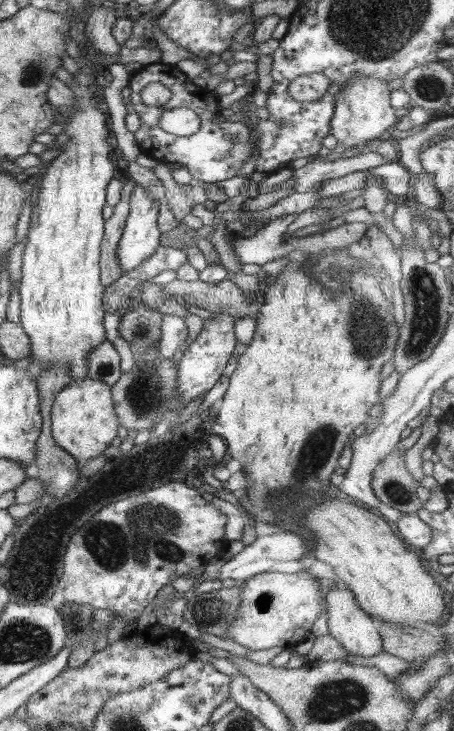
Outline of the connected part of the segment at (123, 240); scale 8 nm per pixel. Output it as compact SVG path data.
M137 185L131 194L130 211L125 227L120 237L116 252L121 272L130 272L144 264L160 246L160 230L157 225L159 216L159 205L155 202L141 186Z

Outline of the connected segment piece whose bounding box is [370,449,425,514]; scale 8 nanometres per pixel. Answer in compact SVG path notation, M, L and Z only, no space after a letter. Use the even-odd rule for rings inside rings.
M395 449L386 456L372 474L372 490L376 498L404 514L422 513L424 503L418 498L414 476L406 469L405 454Z

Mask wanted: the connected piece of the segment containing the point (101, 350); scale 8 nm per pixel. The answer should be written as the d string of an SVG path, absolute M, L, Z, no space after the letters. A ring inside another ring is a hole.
M106 339L89 354L89 377L99 380L108 386L120 380L120 355L114 349L114 344Z

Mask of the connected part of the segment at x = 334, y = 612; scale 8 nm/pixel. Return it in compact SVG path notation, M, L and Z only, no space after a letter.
M345 585L326 590L326 614L329 634L344 648L345 654L370 657L383 650L383 640L375 620L354 601L353 592Z

